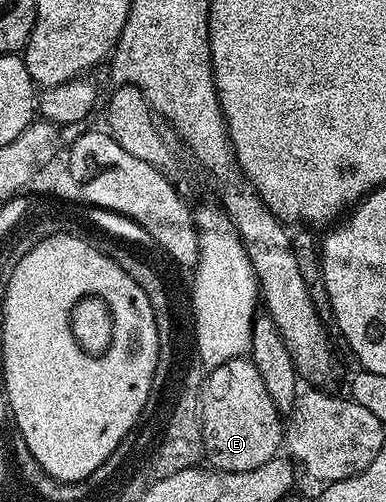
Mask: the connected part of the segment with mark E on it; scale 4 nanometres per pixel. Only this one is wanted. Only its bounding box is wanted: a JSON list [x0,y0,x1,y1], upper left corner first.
[201,356,283,473]

